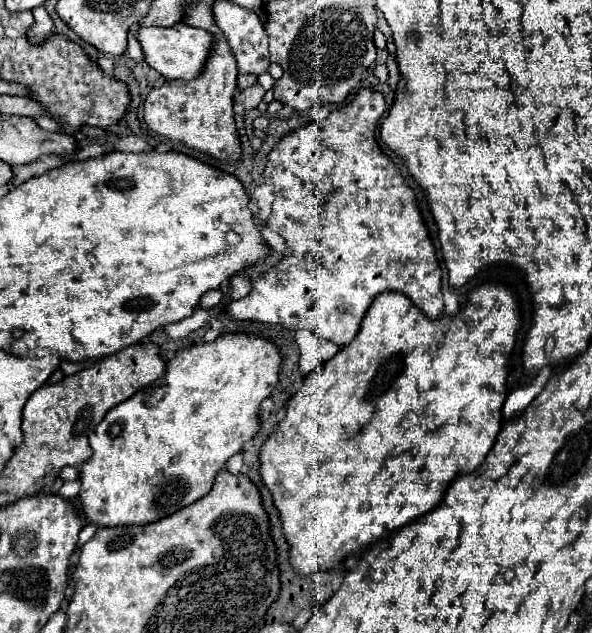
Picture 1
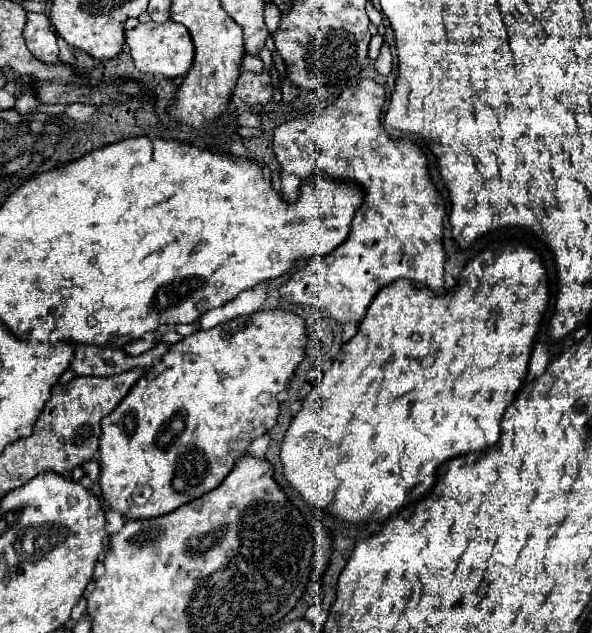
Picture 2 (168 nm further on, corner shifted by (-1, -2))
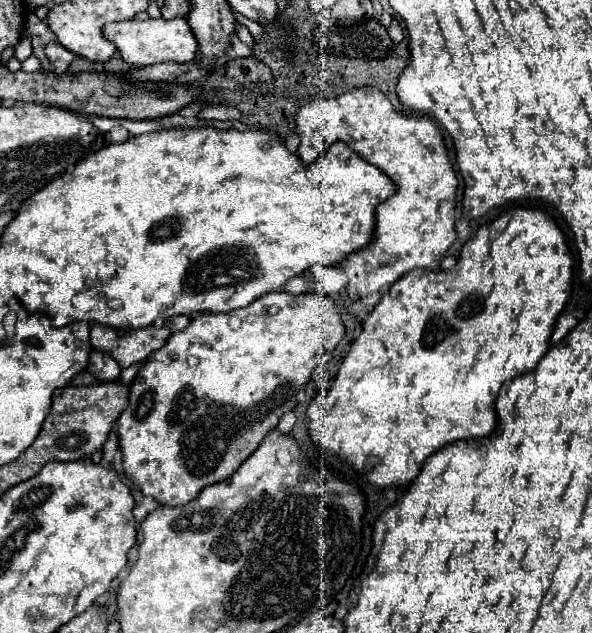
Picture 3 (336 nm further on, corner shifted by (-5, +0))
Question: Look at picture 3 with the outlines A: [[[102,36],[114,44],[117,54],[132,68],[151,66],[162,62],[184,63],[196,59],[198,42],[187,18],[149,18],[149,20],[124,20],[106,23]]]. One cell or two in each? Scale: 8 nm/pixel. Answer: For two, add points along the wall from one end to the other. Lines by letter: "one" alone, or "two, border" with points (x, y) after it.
A: one

